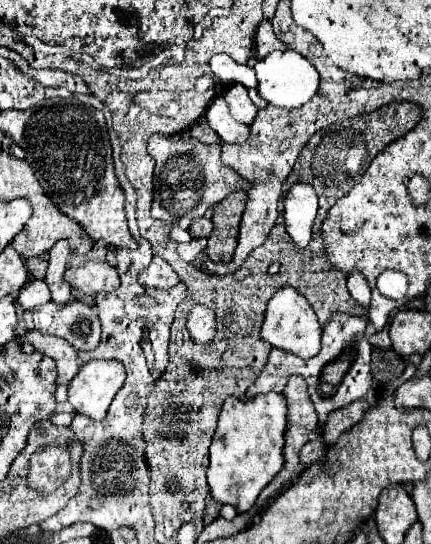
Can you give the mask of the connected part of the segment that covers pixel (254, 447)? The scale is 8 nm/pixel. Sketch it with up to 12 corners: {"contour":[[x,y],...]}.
{"contour":[[282,394],[226,398],[208,486],[238,512],[284,466]]}

